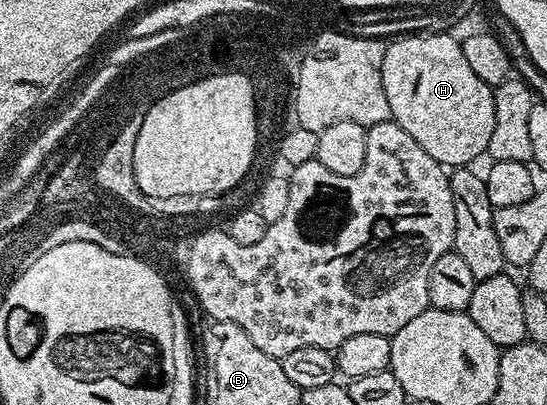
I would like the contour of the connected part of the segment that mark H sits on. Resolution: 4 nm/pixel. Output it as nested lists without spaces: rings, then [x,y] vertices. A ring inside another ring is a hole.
[[[450,33],[414,34],[418,35],[406,35],[403,39],[396,40],[395,43],[392,43],[392,41],[386,43],[386,52],[382,62],[382,80],[384,81],[384,97],[388,97],[388,105],[390,106],[390,119],[400,124],[404,129],[404,133],[410,134],[424,148],[424,153],[428,153],[428,157],[432,157],[443,167],[453,169],[473,164],[473,159],[478,159],[481,155],[485,156],[487,154],[488,141],[492,141],[492,129],[496,121],[493,90],[487,83],[480,81],[480,77],[476,77],[476,73],[472,73],[472,69],[468,66],[468,61],[462,52],[461,42],[457,38],[454,40]]]

